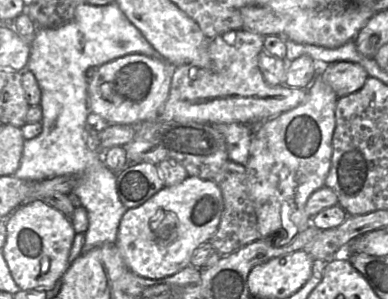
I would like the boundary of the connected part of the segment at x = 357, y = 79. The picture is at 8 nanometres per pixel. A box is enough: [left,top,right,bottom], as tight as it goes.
[318,61,369,97]

